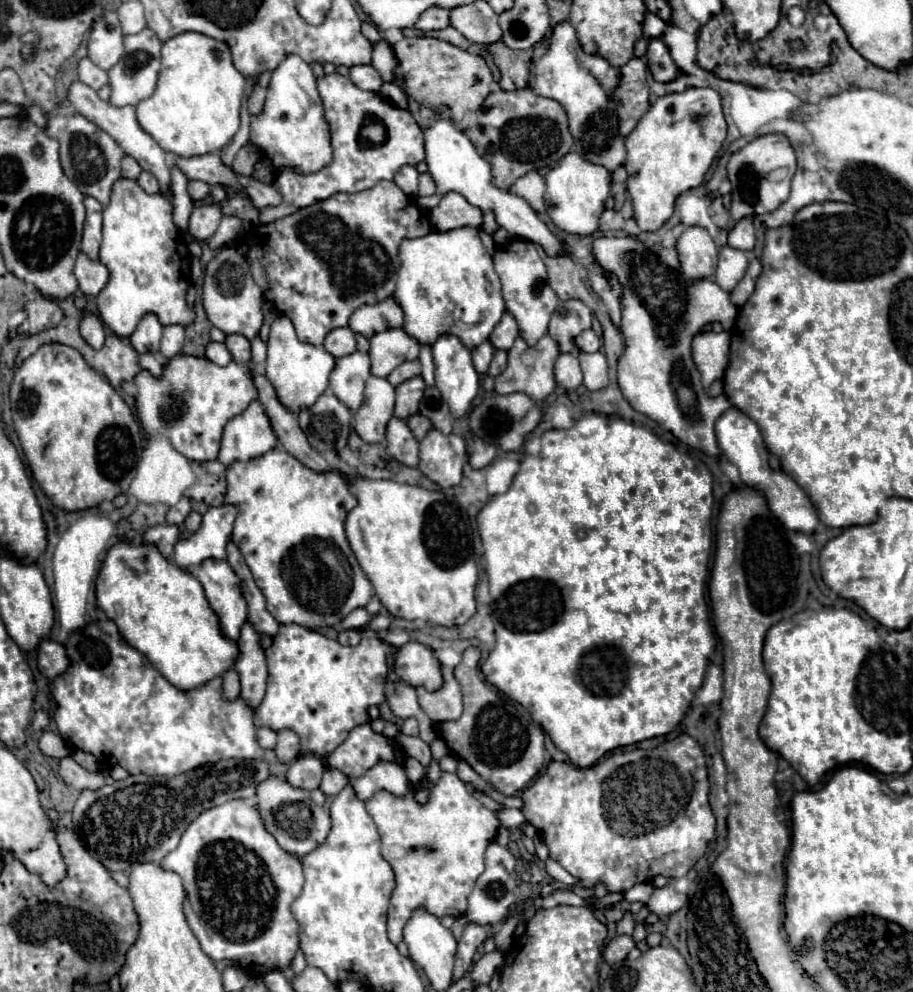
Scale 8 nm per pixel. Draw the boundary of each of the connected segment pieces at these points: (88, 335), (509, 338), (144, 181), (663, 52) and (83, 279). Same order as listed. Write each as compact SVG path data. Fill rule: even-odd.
M85 313L79 327L81 327L81 337L93 349L101 349L105 345L105 329L103 329L103 323L99 321L99 317L95 317L93 313Z
M505 313L503 319L499 321L499 325L493 329L489 341L491 341L491 345L493 345L495 349L507 351L507 349L513 345L513 341L517 339L517 335L519 335L519 329L517 329L515 319L511 317L511 313Z
M143 171L137 179L137 183L147 191L147 193L161 193L161 187L159 187L159 181L155 179L155 175L151 175L149 171Z
M649 39L649 47L647 47L645 57L647 57L647 65L649 65L655 81L667 83L667 81L677 77L679 69L673 63L673 59L671 59L671 55L661 39Z
M79 253L75 261L75 277L77 277L79 289L87 297L95 297L105 287L109 279L109 271L99 261L91 261L85 253Z

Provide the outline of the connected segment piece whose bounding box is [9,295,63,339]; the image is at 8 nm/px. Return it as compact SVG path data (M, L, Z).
M39 295L27 307L23 323L15 331L9 333L9 339L13 339L17 333L23 335L23 337L29 337L29 335L37 335L45 329L53 329L55 325L59 325L61 319L63 319L63 311L61 311L59 303Z

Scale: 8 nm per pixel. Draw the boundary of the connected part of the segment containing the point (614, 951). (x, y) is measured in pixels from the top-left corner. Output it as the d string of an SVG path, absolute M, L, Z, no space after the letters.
M617 935L609 941L609 945L603 951L603 959L613 965L613 963L621 963L627 959L627 953L635 947L633 939L629 935Z

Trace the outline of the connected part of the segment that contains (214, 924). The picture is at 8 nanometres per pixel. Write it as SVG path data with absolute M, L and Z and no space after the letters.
M235 799L203 811L183 833L179 847L171 851L159 865L183 879L187 893L185 917L191 931L199 939L201 949L213 961L229 959L243 969L253 969L261 975L267 969L281 973L289 969L299 949L299 925L291 913L291 903L303 889L301 861L279 849L277 841L263 827L263 821L251 801Z

